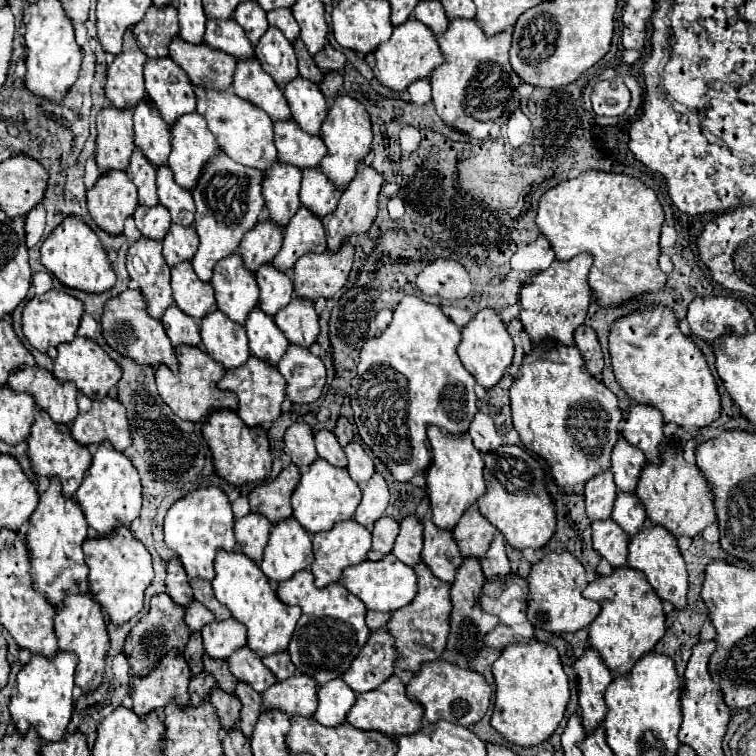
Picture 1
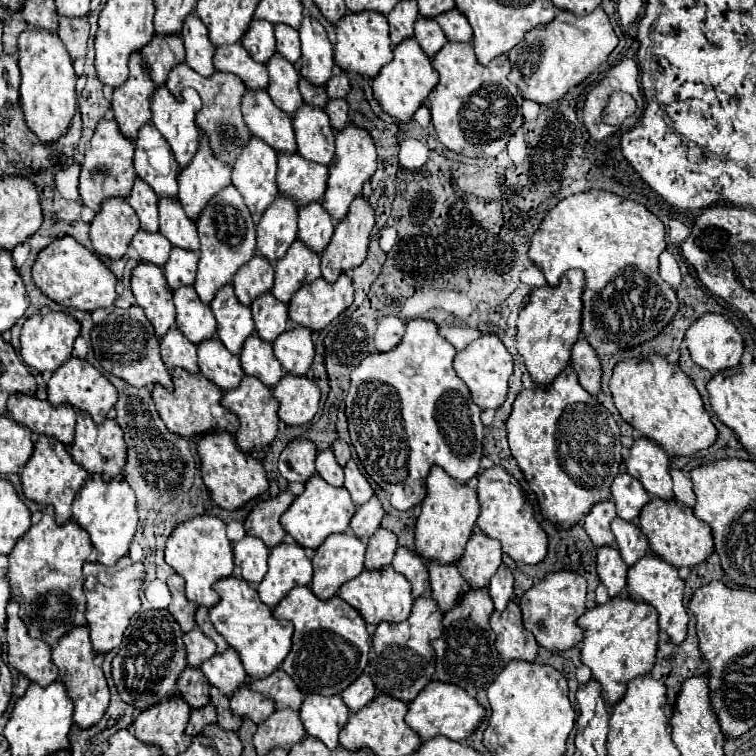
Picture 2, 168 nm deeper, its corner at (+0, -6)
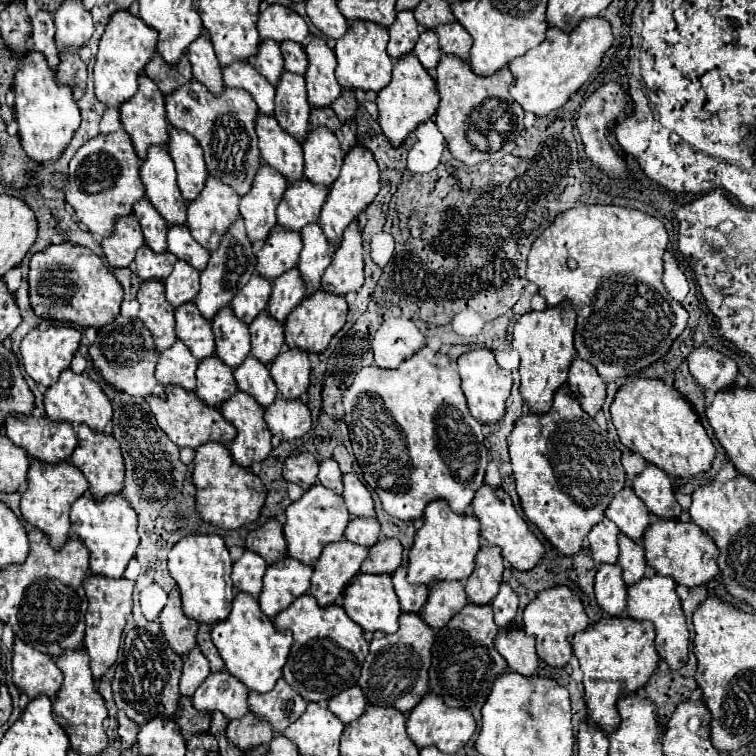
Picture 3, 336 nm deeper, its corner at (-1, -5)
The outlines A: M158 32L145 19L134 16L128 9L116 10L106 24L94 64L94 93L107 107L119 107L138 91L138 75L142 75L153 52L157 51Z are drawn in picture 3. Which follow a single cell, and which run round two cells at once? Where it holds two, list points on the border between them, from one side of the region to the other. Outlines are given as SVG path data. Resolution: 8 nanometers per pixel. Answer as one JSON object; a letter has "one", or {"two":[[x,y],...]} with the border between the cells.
{"A":"one"}

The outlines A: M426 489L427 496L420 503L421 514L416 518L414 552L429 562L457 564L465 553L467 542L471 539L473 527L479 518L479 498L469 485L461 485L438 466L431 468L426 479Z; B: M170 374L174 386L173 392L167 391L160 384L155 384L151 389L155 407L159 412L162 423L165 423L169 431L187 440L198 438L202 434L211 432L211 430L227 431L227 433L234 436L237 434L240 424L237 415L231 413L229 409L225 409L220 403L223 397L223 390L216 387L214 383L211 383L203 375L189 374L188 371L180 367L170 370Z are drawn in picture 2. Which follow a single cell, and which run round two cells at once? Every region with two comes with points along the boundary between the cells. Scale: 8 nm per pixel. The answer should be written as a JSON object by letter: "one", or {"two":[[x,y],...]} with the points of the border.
{"A":"one","B":"one"}

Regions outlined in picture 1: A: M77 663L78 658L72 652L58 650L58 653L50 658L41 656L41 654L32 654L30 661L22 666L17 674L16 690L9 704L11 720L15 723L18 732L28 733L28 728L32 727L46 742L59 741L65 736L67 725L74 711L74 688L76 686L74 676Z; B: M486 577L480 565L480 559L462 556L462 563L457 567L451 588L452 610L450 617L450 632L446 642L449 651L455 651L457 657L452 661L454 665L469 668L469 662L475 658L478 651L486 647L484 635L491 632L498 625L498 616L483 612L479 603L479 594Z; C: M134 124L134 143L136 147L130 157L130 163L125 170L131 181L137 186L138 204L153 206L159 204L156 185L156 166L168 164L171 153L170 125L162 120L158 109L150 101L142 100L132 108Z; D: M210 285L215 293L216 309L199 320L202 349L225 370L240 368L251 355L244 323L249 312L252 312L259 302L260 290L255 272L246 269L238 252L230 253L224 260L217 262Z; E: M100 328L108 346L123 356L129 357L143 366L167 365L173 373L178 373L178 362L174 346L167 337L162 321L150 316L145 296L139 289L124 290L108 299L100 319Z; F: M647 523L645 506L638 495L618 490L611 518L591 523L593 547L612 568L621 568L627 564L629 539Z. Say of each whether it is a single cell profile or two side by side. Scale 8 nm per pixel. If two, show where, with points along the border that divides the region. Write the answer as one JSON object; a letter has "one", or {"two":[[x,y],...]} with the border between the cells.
{"A":"one","B":"one","C":{"two":[[136,146],[145,156],[155,166]]},"D":{"two":[[216,308],[218,307],[232,320],[243,324]]},"E":"one","F":{"two":[[610,518],[620,527],[630,537]]}}

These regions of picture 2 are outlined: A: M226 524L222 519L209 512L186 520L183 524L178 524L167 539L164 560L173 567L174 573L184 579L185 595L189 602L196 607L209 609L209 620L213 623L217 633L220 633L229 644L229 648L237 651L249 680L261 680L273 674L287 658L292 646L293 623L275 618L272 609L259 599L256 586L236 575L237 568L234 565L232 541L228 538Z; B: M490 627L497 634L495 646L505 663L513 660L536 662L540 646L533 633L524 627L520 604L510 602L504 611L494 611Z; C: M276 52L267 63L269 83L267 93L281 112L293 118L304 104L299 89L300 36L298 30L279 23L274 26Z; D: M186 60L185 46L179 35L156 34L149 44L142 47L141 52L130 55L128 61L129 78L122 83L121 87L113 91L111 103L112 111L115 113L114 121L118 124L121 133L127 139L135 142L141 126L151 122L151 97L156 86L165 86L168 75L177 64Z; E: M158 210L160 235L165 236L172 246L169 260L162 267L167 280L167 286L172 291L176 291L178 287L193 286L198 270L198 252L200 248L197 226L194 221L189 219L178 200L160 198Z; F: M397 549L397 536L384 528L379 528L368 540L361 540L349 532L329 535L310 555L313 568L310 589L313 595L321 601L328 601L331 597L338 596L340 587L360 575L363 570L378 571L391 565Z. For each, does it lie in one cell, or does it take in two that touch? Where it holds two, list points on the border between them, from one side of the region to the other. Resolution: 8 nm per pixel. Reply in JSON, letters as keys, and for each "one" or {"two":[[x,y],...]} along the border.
{"A":{"two":[[235,574],[220,579],[213,586],[219,599],[209,609]]},"B":"one","C":{"two":[[276,52],[286,58],[296,66]]},"D":{"two":[[140,52],[140,57],[148,77],[155,86]]},"E":{"two":[[172,247],[177,246],[186,250],[192,250],[197,254]]},"F":{"two":[[366,540],[365,555],[364,569]]}}

